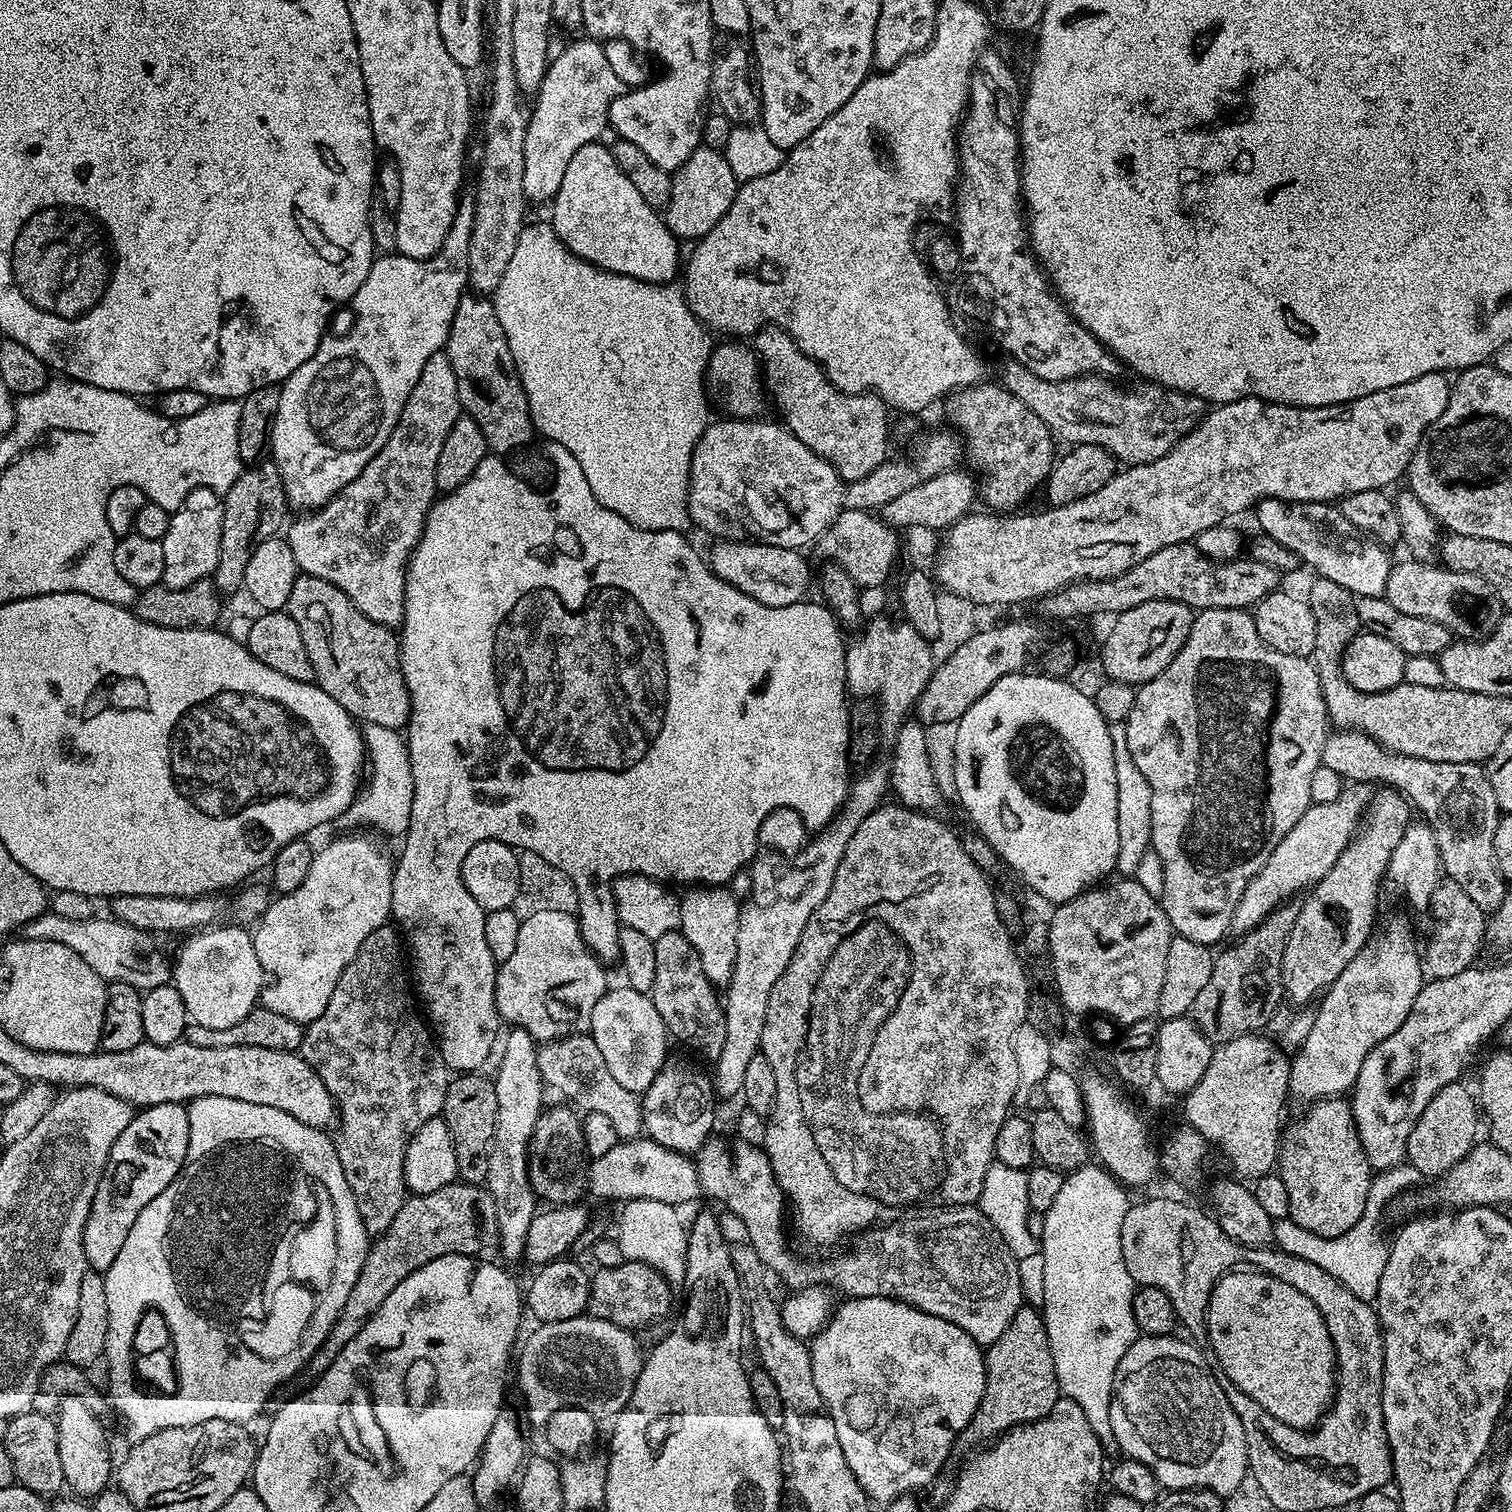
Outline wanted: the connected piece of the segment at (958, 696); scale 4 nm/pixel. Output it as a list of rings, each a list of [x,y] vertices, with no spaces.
[[[1013,618],[996,624],[990,630],[974,634],[950,658],[933,667],[926,690],[922,690],[916,700],[915,719],[925,726],[955,725],[962,714],[966,714],[966,710],[970,710],[970,706],[974,706],[974,702],[978,702],[978,698],[982,698],[982,694],[986,694],[986,690],[998,682],[998,678],[1021,671],[1027,665],[1024,663],[1028,660],[1028,651],[1035,646],[1039,636],[1039,630],[1030,621]]]

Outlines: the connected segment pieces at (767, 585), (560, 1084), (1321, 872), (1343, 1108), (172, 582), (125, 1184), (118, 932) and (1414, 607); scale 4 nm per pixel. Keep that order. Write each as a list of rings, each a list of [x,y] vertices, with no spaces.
[[[719,541],[708,554],[709,567],[716,576],[750,594],[766,606],[801,603],[808,592],[810,568],[797,549],[776,547],[755,541]]]
[[[591,1034],[563,1036],[561,1040],[541,1043],[536,1050],[540,1077],[549,1089],[561,1092],[569,1105],[575,1106],[581,1113],[593,1112],[606,1114],[614,1122],[614,1130],[620,1140],[634,1140],[641,1135],[644,1127],[644,1115],[640,1109],[641,1097],[635,1092],[618,1086],[614,1074],[606,1067],[602,1059],[602,1050],[594,1042]]]
[[[1348,782],[1341,787],[1334,802],[1310,805],[1306,814],[1294,822],[1290,834],[1286,834],[1286,838],[1274,846],[1274,854],[1266,858],[1266,866],[1262,866],[1262,870],[1250,878],[1246,890],[1242,890],[1242,898],[1238,898],[1238,906],[1234,906],[1234,918],[1230,918],[1231,935],[1239,938],[1253,932],[1263,920],[1273,915],[1272,911],[1283,900],[1290,899],[1295,892],[1303,893],[1318,883],[1330,870],[1330,866],[1338,862],[1338,854],[1346,850],[1356,835],[1373,795],[1373,785]]]
[[[1347,1099],[1318,1100],[1305,1108],[1308,1109],[1289,1128],[1287,1125],[1283,1129],[1280,1141],[1278,1173],[1288,1195],[1287,1215],[1310,1234],[1338,1238],[1362,1218],[1374,1169],[1362,1150]]]
[[[196,487],[186,496],[182,508],[171,515],[170,526],[161,540],[163,546],[161,583],[170,589],[185,589],[186,586],[207,579],[215,573],[220,557],[223,517],[223,499],[212,488]]]
[[[136,1114],[133,1115],[130,1126],[126,1126],[126,1130],[122,1130],[122,1134],[118,1134],[118,1138],[114,1142],[114,1146],[110,1150],[110,1158],[104,1167],[102,1178],[98,1182],[98,1190],[94,1190],[94,1202],[90,1206],[90,1214],[86,1218],[86,1226],[84,1227],[84,1253],[86,1254],[86,1262],[89,1269],[93,1272],[105,1273],[110,1266],[114,1266],[114,1258],[118,1258],[118,1250],[122,1250],[122,1246],[126,1246],[126,1238],[130,1235],[130,1229],[134,1227],[134,1222],[138,1222],[138,1218],[142,1214],[142,1210],[146,1206],[150,1206],[150,1202],[154,1202],[154,1198],[158,1198],[158,1194],[162,1194],[162,1190],[166,1190],[166,1186],[170,1186],[172,1179],[179,1174],[180,1166],[186,1158],[186,1150],[190,1142],[190,1122],[187,1115],[180,1116],[156,1116],[160,1114]]]
[[[48,910],[26,923],[22,928],[22,934],[27,940],[59,942],[62,946],[69,947],[107,983],[126,982],[127,985],[147,990],[163,988],[170,980],[169,961],[166,962],[162,957],[144,949],[150,940],[149,933],[140,932],[137,928],[108,916],[95,916],[81,922],[59,918],[58,914]]]
[[[1404,558],[1404,561],[1393,563],[1390,574],[1386,578],[1384,587],[1385,600],[1390,602],[1402,614],[1414,614],[1417,618],[1430,618],[1430,622],[1439,622],[1446,626],[1446,630],[1452,632],[1453,637],[1465,640],[1482,640],[1489,636],[1498,626],[1502,615],[1500,599],[1494,594],[1494,590],[1478,574],[1458,574],[1454,570],[1441,566],[1436,562],[1425,562]]]

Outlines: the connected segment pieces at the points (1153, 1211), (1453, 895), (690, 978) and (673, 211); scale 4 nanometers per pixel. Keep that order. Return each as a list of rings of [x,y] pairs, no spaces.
[[[1160,1196],[1157,1200],[1144,1200],[1141,1204],[1133,1203],[1125,1212],[1122,1218],[1122,1262],[1126,1266],[1126,1270],[1130,1274],[1133,1285],[1143,1286],[1146,1288],[1157,1288],[1162,1290],[1162,1294],[1166,1294],[1166,1298],[1170,1298],[1170,1306],[1174,1306],[1176,1311],[1176,1318],[1181,1329],[1185,1328],[1189,1332],[1191,1343],[1195,1344],[1197,1348],[1204,1350],[1209,1347],[1208,1342],[1208,1303],[1212,1297],[1212,1288],[1216,1285],[1216,1281],[1224,1275],[1225,1272],[1235,1269],[1237,1267],[1236,1259],[1242,1253],[1241,1245],[1234,1244],[1227,1234],[1222,1230],[1222,1226],[1215,1218],[1213,1218],[1207,1211],[1203,1212],[1200,1208],[1195,1208],[1192,1204],[1183,1204],[1180,1200],[1167,1200],[1166,1197]]]
[[[1447,878],[1437,884],[1427,911],[1432,912],[1432,933],[1428,936],[1428,945],[1422,948],[1425,977],[1428,980],[1454,978],[1454,974],[1462,974],[1462,970],[1473,967],[1477,963],[1480,943],[1483,945],[1486,940],[1486,913],[1478,910],[1458,882]]]
[[[681,931],[662,934],[655,941],[654,986],[650,993],[654,1010],[662,1014],[662,1022],[675,1039],[677,1036],[686,1047],[714,1062],[722,1054],[722,1046],[726,1046],[726,1018],[721,997],[716,997],[717,989],[703,972],[698,954]]]
[[[707,146],[698,147],[672,176],[670,202],[662,212],[664,222],[681,241],[695,242],[714,230],[722,214],[730,210],[730,202],[734,202],[737,187],[734,170],[730,170],[730,162],[726,162],[723,151]]]

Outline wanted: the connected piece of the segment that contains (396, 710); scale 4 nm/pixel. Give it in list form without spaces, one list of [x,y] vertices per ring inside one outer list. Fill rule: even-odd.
[[[301,573],[296,576],[288,603],[293,613],[304,612],[302,643],[306,645],[306,654],[310,654],[310,662],[314,666],[315,683],[326,690],[326,694],[330,694],[330,698],[334,698],[334,702],[338,702],[338,706],[342,706],[342,710],[349,712],[352,719],[361,725],[373,723],[397,730],[407,729],[412,703],[402,674],[397,633],[384,624],[366,618],[366,614],[362,614],[362,610],[358,610],[358,606],[354,606],[354,602],[350,602],[350,598],[342,594],[342,590],[338,590],[338,586],[312,575]]]

